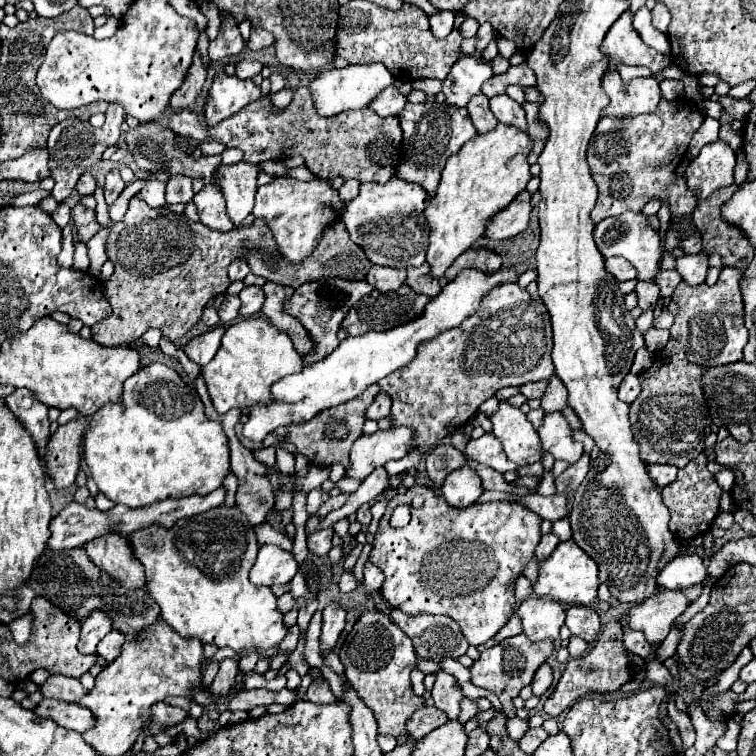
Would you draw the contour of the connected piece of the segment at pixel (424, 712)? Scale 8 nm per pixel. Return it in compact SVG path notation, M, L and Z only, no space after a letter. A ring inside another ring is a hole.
M432 705L432 707L422 707L422 709L414 711L414 715L408 719L406 729L408 729L410 737L422 739L446 721L448 721L448 715L442 715L442 711L438 711L438 707Z

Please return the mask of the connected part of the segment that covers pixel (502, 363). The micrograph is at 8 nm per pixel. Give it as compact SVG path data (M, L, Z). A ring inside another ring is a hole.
M506 283L492 289L478 313L460 327L440 333L418 347L416 359L378 381L392 397L394 425L406 425L416 431L416 443L424 451L446 437L448 427L462 427L478 405L494 397L502 387L520 387L520 383L546 381L554 375L552 365L552 323L542 299L532 299L518 283Z

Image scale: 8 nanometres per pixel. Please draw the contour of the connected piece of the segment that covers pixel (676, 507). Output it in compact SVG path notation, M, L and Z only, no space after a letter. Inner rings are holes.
M704 451L698 457L694 457L686 467L678 469L676 481L662 489L662 497L664 497L670 513L672 513L670 531L674 535L678 535L682 531L690 531L692 537L696 537L696 535L704 535L710 531L710 525L720 511L722 489L714 481L714 475L708 471L708 457Z

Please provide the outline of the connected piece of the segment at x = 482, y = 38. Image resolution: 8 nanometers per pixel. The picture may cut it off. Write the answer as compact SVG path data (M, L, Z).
M486 22L480 25L477 36L479 41L476 43L476 50L482 52L493 38L493 28L491 24Z

